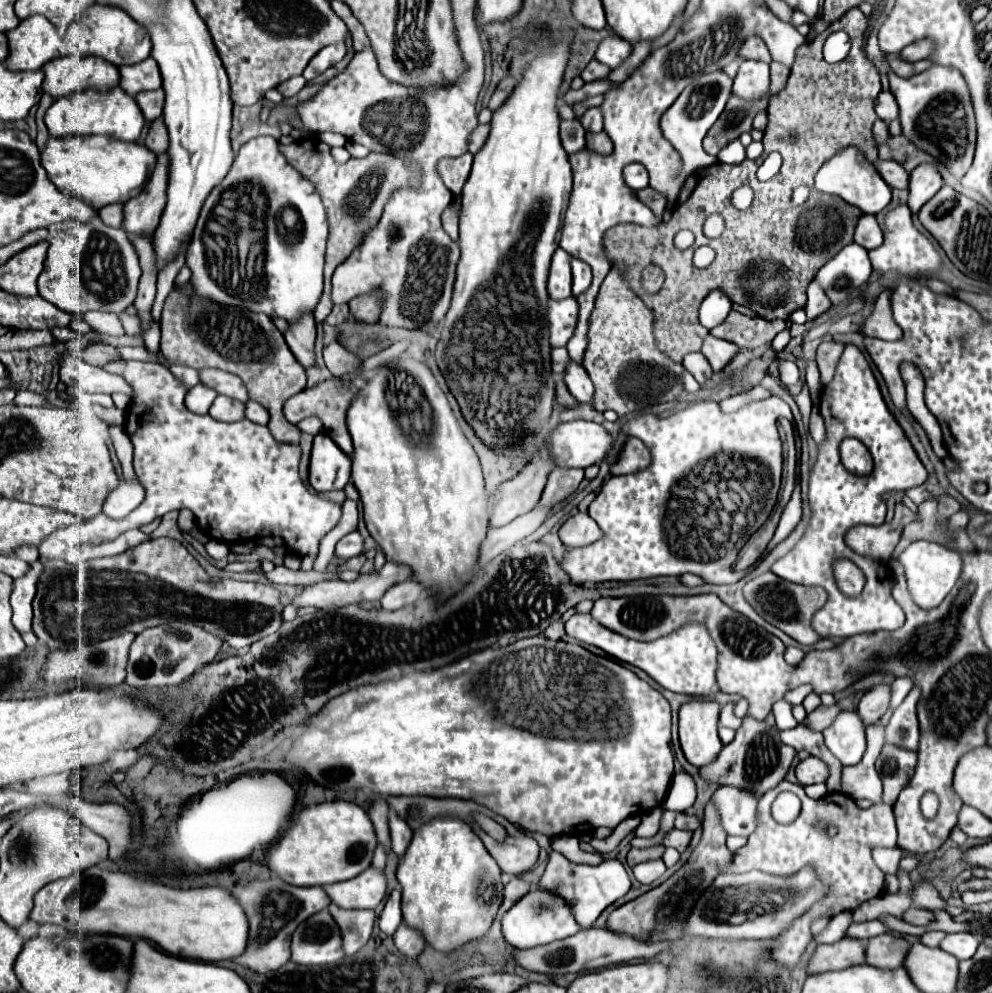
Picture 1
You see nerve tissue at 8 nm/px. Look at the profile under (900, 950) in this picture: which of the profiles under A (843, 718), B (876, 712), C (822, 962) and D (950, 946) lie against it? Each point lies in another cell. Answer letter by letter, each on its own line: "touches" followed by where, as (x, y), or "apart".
A: apart
B: apart
C: touches (865, 952)
D: apart

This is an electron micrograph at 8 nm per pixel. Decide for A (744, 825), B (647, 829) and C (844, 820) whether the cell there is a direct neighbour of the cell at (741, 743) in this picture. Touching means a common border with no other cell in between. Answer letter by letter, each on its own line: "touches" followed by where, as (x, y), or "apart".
A: touches (740, 789)
B: apart
C: touches (771, 788)

